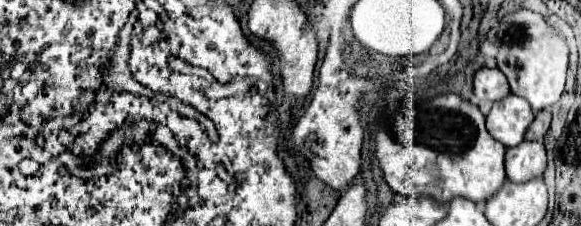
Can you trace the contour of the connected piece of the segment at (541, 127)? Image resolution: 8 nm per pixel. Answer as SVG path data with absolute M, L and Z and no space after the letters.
M542 110L542 112L538 112L538 114L536 114L536 120L532 122L532 126L530 126L528 132L526 132L526 140L542 142L544 136L546 136L546 132L548 132L548 128L550 128L550 120L552 120L550 110Z

